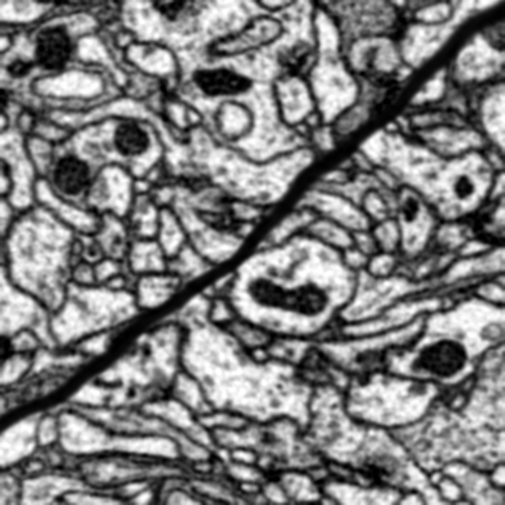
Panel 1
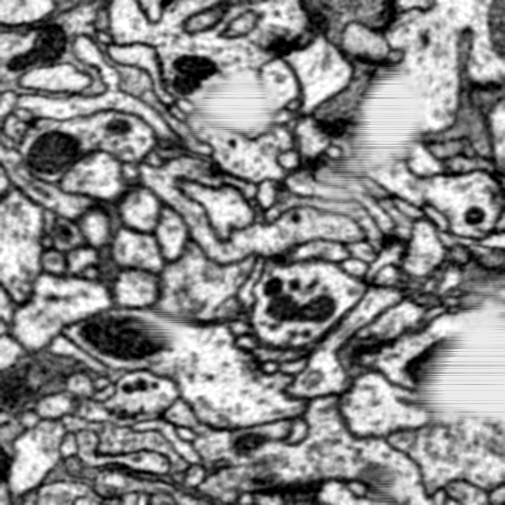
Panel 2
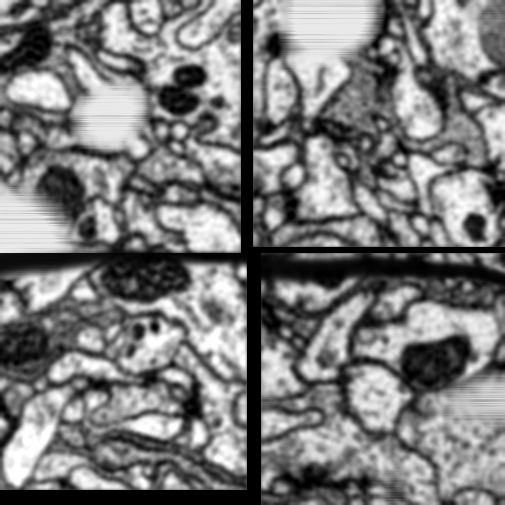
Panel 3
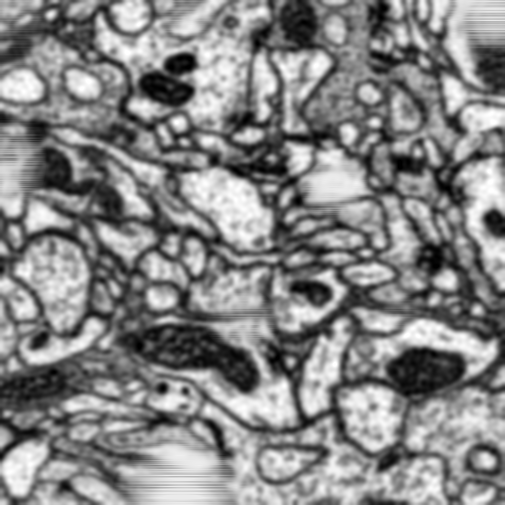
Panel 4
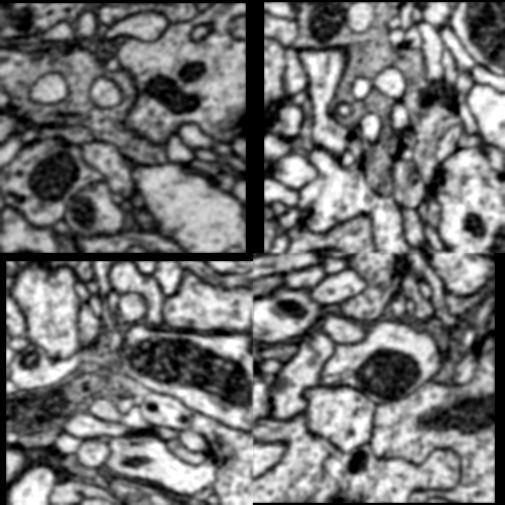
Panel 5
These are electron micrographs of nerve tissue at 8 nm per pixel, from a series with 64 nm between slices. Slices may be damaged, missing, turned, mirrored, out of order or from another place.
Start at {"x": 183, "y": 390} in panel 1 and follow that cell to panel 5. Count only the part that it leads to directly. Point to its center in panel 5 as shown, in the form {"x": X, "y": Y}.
{"x": 361, "y": 481}

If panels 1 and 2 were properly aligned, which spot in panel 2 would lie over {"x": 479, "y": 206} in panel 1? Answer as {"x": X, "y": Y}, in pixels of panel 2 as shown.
{"x": 489, "y": 221}

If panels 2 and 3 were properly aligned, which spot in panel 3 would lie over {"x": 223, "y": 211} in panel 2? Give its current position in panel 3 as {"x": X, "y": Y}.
{"x": 206, "y": 235}

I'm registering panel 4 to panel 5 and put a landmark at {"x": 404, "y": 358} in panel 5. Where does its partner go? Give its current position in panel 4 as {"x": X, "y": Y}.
{"x": 438, "y": 355}

